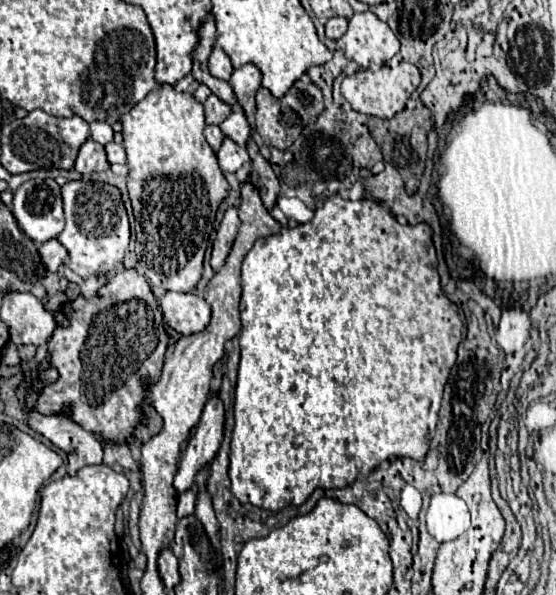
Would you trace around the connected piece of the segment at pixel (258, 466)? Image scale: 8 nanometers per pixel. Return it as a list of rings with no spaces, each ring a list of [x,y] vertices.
[[[333,196],[329,198],[323,206],[315,208],[315,216],[309,224],[297,224],[295,228],[289,228],[285,232],[279,232],[279,234],[273,234],[273,236],[267,236],[267,238],[259,238],[255,242],[255,246],[249,250],[249,254],[245,256],[243,260],[243,270],[241,270],[241,276],[243,276],[243,296],[241,296],[241,331],[239,334],[239,346],[240,346],[240,362],[237,375],[237,381],[235,384],[234,393],[234,420],[235,425],[233,428],[233,440],[231,440],[231,466],[229,466],[229,478],[231,478],[231,492],[235,494],[235,498],[245,504],[245,502],[251,502],[253,506],[259,506],[259,508],[265,508],[265,510],[281,510],[289,504],[293,506],[301,506],[315,488],[347,488],[355,482],[355,478],[359,474],[369,474],[375,466],[379,466],[381,462],[385,460],[391,460],[391,458],[401,458],[401,456],[407,456],[407,458],[413,458],[413,460],[423,460],[427,450],[429,450],[429,442],[433,437],[436,429],[436,425],[439,420],[439,411],[441,407],[441,396],[443,396],[443,386],[449,378],[449,370],[453,366],[453,362],[457,360],[457,346],[465,340],[467,336],[467,324],[465,324],[465,316],[463,312],[459,310],[457,304],[453,304],[441,290],[439,286],[439,274],[437,274],[437,256],[435,256],[435,246],[433,246],[433,240],[431,240],[431,226],[427,228],[427,224],[417,224],[417,226],[401,226],[397,222],[397,218],[385,208],[381,206],[381,202],[377,200],[369,200],[369,198],[363,198],[363,200],[343,200],[339,196]]]

